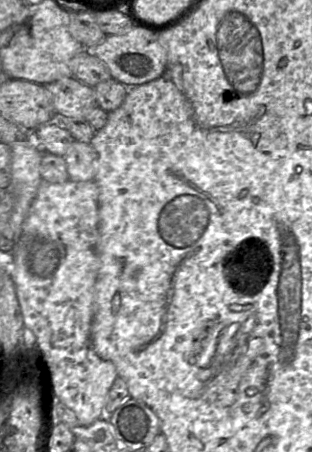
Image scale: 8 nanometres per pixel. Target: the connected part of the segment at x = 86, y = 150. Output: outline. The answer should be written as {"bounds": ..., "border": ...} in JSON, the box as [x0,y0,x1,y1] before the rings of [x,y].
{"bounds":[63,140,97,181],"border":[[[75,140],[63,156],[69,179],[94,181],[97,172],[97,153],[90,144]]]}

